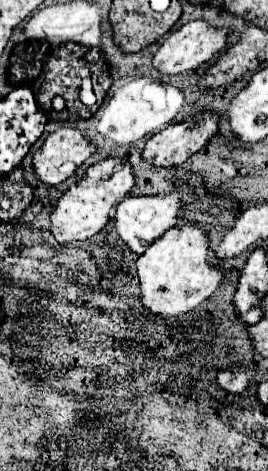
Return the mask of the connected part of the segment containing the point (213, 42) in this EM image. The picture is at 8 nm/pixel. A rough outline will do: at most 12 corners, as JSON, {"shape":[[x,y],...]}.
{"shape":[[192,20],[170,32],[152,58],[160,76],[208,62],[226,28]]}

